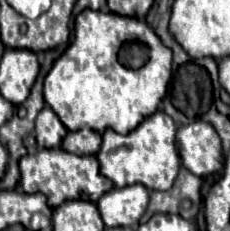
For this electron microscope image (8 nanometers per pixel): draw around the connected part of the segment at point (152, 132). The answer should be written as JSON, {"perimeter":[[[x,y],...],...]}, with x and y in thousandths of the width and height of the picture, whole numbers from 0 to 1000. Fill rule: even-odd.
{"perimeter":[[[709,476],[639,502],[587,563],[561,580],[509,580],[491,563],[457,563],[439,649],[422,658],[422,693],[439,710],[439,753],[491,779],[500,805],[535,814],[561,797],[622,797],[648,823],[735,823],[761,788],[761,762],[787,719],[787,684],[761,632],[761,528]]]}

